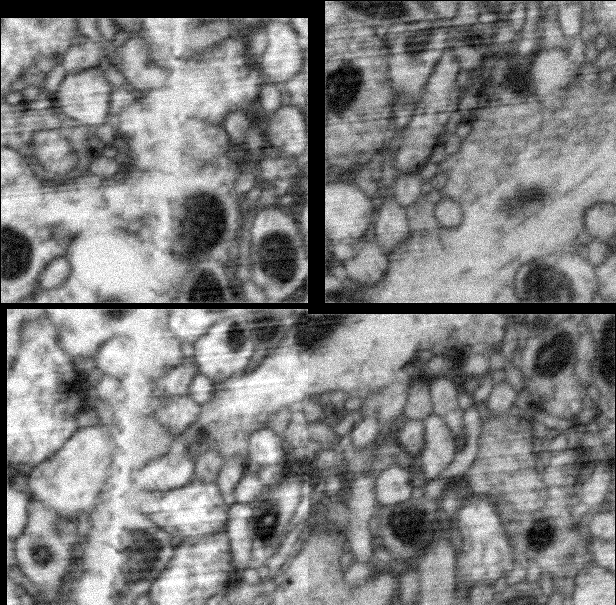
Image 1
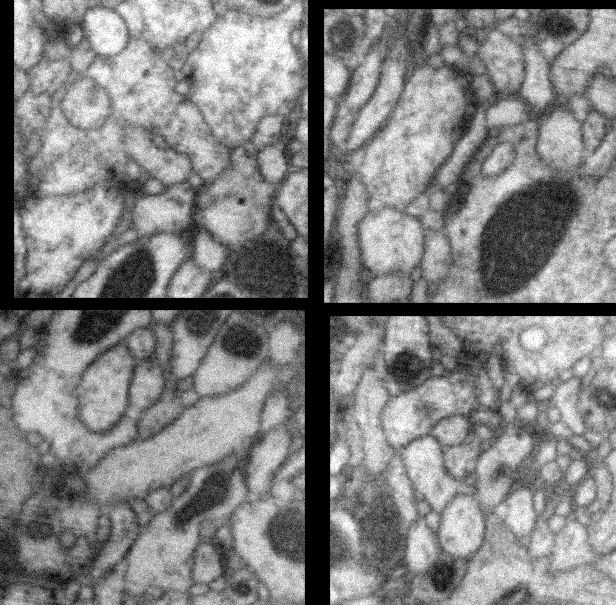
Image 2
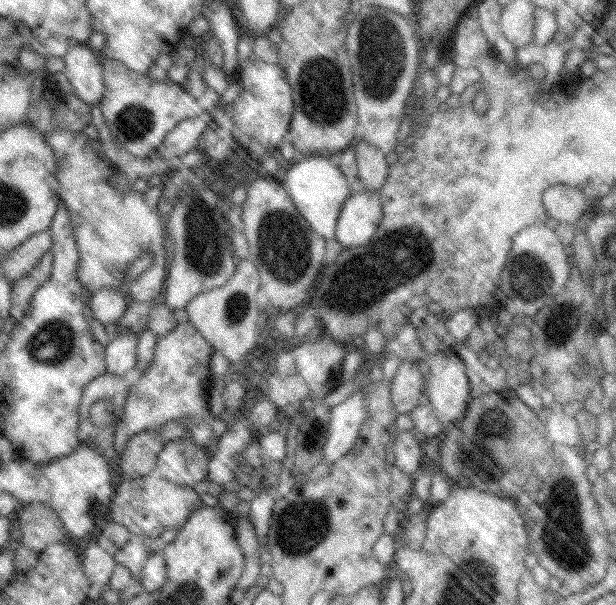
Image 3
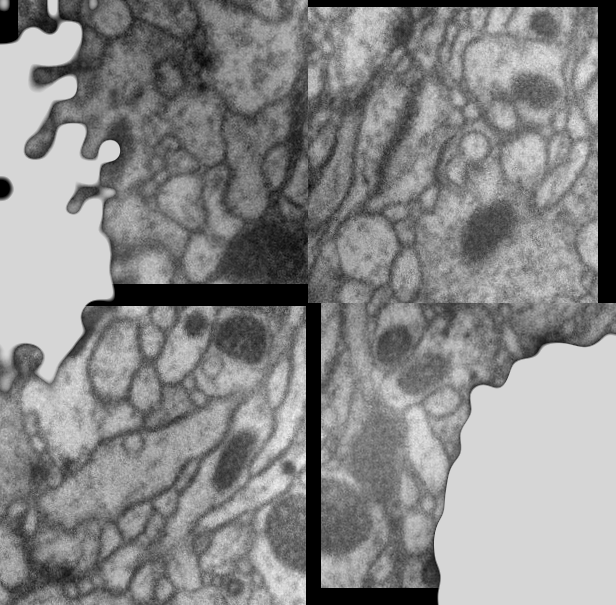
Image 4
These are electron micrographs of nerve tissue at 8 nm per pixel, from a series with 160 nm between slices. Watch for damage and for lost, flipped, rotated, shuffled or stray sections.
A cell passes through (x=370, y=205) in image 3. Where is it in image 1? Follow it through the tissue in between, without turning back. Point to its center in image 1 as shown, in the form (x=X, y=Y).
(x=368, y=265)

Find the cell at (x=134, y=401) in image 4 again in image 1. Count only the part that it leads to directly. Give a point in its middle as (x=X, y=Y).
(x=160, y=351)

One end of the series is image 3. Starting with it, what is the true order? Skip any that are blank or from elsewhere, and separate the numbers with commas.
3, 1, 2, 4

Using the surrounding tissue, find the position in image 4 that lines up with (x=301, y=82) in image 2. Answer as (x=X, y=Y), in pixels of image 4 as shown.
(x=305, y=68)

